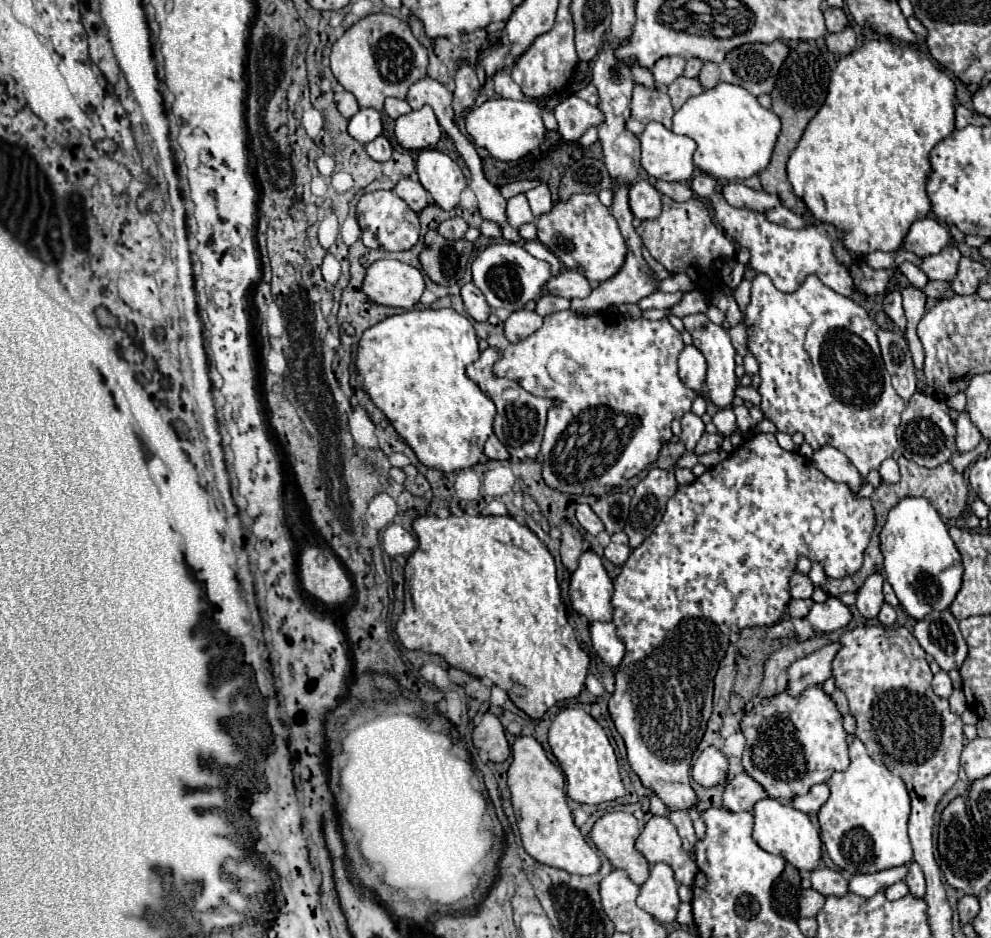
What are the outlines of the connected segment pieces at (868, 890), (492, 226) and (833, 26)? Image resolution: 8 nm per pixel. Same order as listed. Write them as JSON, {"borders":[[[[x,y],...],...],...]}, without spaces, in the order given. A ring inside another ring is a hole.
{"borders":[[[[896,866],[896,868],[888,868],[882,872],[874,872],[874,874],[854,874],[848,880],[848,890],[858,896],[870,898],[876,892],[886,890],[890,884],[904,880],[906,872],[908,872],[908,866]]],[[[484,220],[482,226],[480,226],[480,232],[482,232],[484,236],[488,236],[488,238],[502,238],[502,228],[500,228],[500,224],[496,224],[496,222],[492,222],[492,220]]],[[[828,8],[824,12],[826,18],[826,28],[828,32],[842,32],[848,26],[848,14],[844,12],[844,8]]]]}

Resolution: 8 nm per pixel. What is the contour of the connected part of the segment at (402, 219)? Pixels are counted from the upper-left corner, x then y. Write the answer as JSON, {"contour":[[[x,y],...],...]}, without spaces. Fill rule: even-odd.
{"contour":[[[378,190],[378,192],[368,192],[360,198],[358,208],[358,224],[362,228],[362,242],[368,248],[376,250],[386,250],[386,252],[396,252],[396,250],[410,250],[420,236],[420,222],[418,214],[408,208],[408,204],[398,198],[392,190]]]}

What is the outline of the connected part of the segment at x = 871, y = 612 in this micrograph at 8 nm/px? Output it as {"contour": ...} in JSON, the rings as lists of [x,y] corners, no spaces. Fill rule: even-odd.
{"contour":[[[872,574],[868,576],[868,580],[864,582],[864,586],[856,592],[858,594],[858,610],[864,618],[876,618],[882,604],[884,604],[884,596],[882,596],[882,574]]]}

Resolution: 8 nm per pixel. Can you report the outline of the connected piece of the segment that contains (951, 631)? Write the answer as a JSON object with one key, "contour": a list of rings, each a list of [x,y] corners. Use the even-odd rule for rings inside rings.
{"contour":[[[950,610],[930,612],[924,620],[916,622],[914,636],[926,654],[930,654],[944,672],[958,670],[968,654],[958,620]]]}

